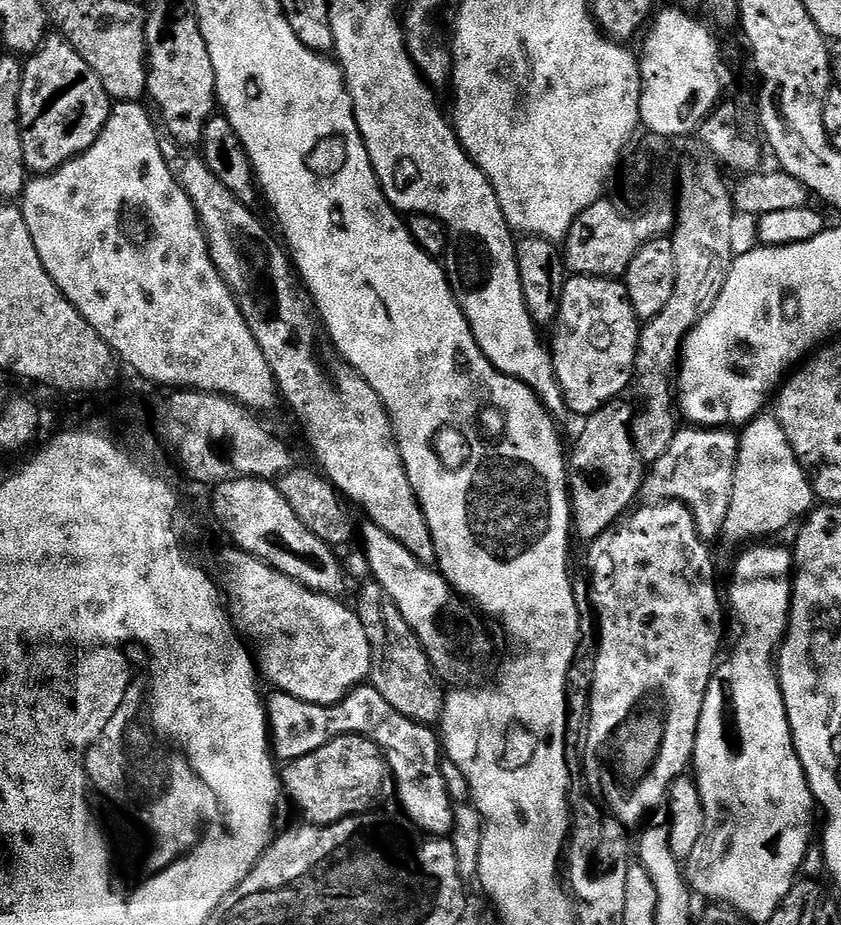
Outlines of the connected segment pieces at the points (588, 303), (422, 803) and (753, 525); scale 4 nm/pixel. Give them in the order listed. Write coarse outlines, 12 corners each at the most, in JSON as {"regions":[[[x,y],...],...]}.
{"regions":[[[564,281],[550,351],[565,409],[613,403],[636,375],[626,286]],[[371,686],[336,704],[267,697],[275,759],[335,736],[383,752],[404,812],[448,838],[456,813],[442,744]],[[775,415],[743,429],[722,536],[776,538],[812,484]]]}

